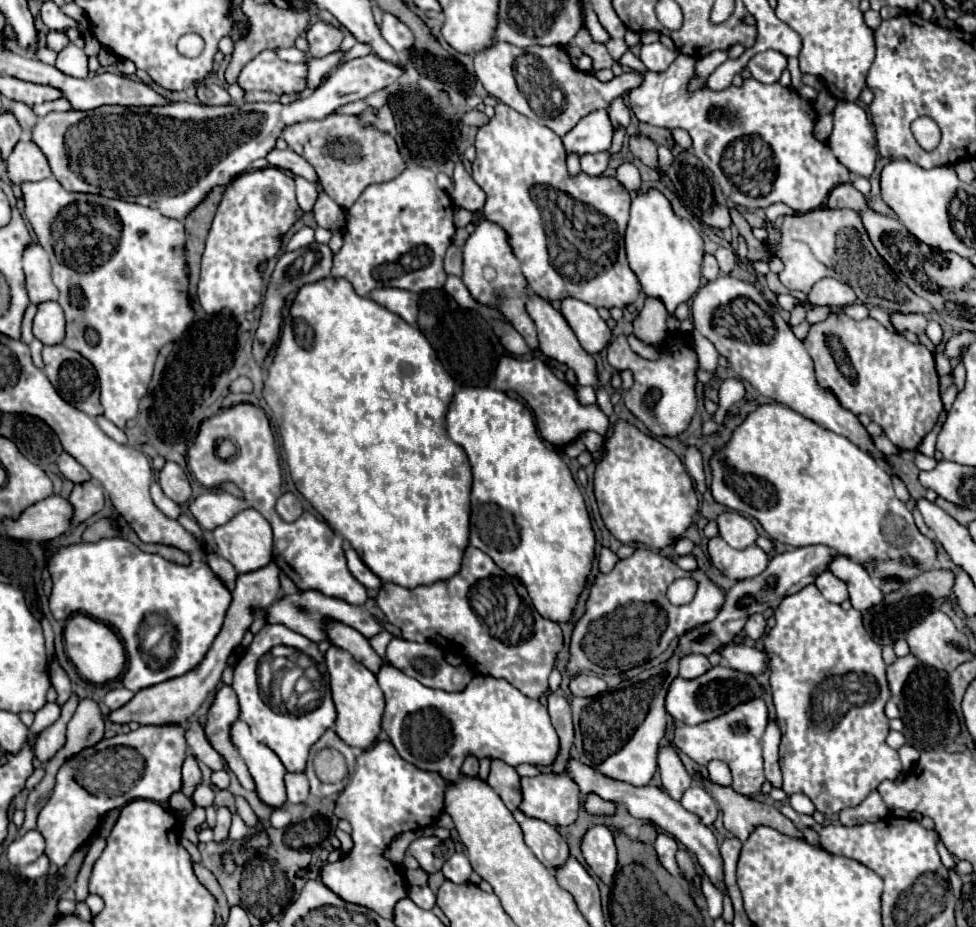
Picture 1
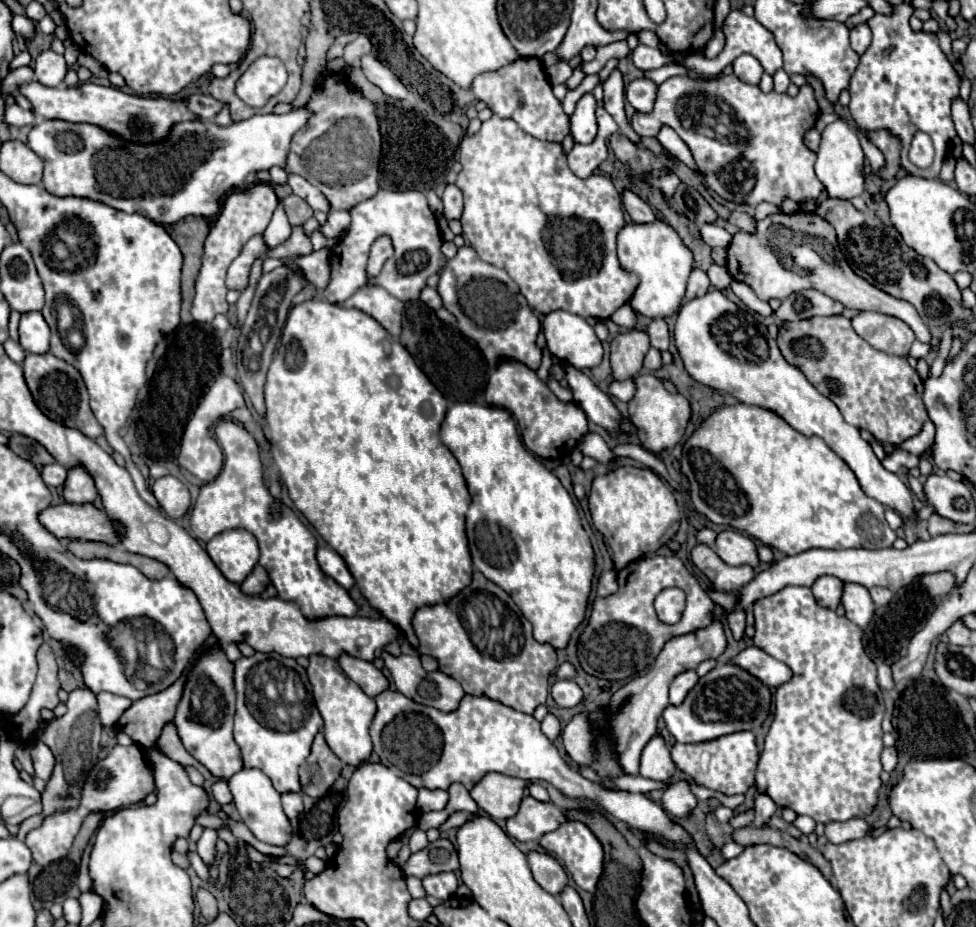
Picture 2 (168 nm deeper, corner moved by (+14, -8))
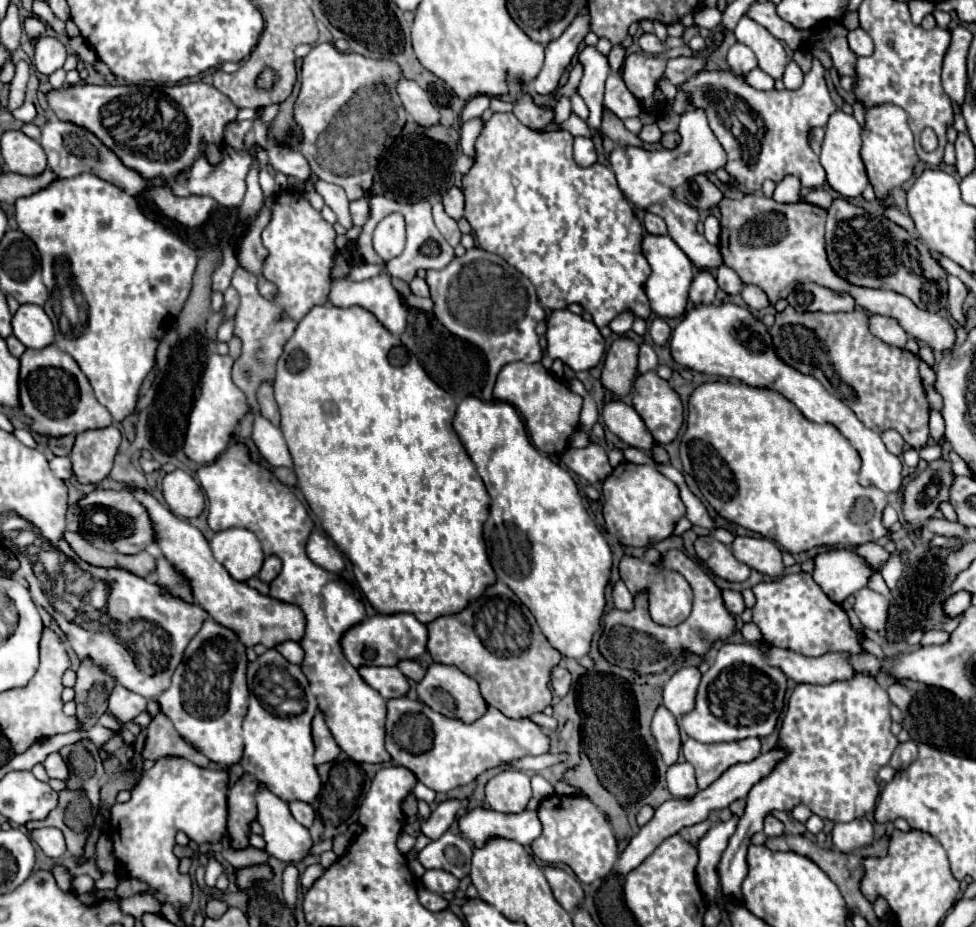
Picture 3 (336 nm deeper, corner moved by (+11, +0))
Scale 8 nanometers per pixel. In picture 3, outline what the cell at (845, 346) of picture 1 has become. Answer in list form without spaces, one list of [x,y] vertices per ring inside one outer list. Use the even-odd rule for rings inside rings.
[[[787,306],[783,312],[775,316],[775,324],[769,328],[775,352],[783,362],[793,366],[795,370],[809,374],[817,378],[829,394],[845,402],[855,416],[873,432],[881,434],[889,428],[897,430],[903,440],[915,448],[921,450],[927,440],[929,440],[929,402],[919,378],[919,358],[907,350],[889,346],[875,338],[869,332],[869,322],[867,322],[867,312],[863,308],[855,308],[853,312],[835,312],[835,314],[825,314],[825,312],[807,312],[799,314],[791,306]]]

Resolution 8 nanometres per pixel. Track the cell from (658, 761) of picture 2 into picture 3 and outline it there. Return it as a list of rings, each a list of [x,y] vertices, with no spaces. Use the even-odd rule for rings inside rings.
[[[665,706],[657,708],[651,722],[651,734],[655,738],[655,744],[663,762],[667,766],[675,764],[681,750],[681,736],[679,736],[679,726],[675,716]]]

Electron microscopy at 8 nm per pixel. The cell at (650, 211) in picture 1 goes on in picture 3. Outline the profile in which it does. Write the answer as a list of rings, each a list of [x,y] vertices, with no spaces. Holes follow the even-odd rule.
[[[645,232],[641,238],[641,250],[651,266],[651,276],[645,282],[645,292],[651,302],[651,310],[655,314],[659,314],[661,318],[681,316],[687,308],[687,292],[689,292],[689,284],[693,280],[693,262],[675,244],[675,240],[671,240],[669,234],[651,236],[649,232]]]

